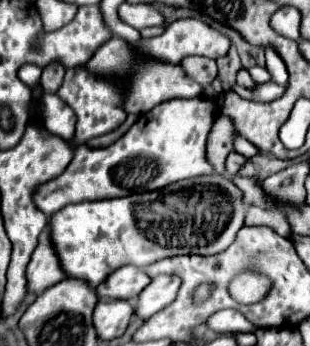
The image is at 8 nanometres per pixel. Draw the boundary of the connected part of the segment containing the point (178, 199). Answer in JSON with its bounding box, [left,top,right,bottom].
[50,173,246,287]

